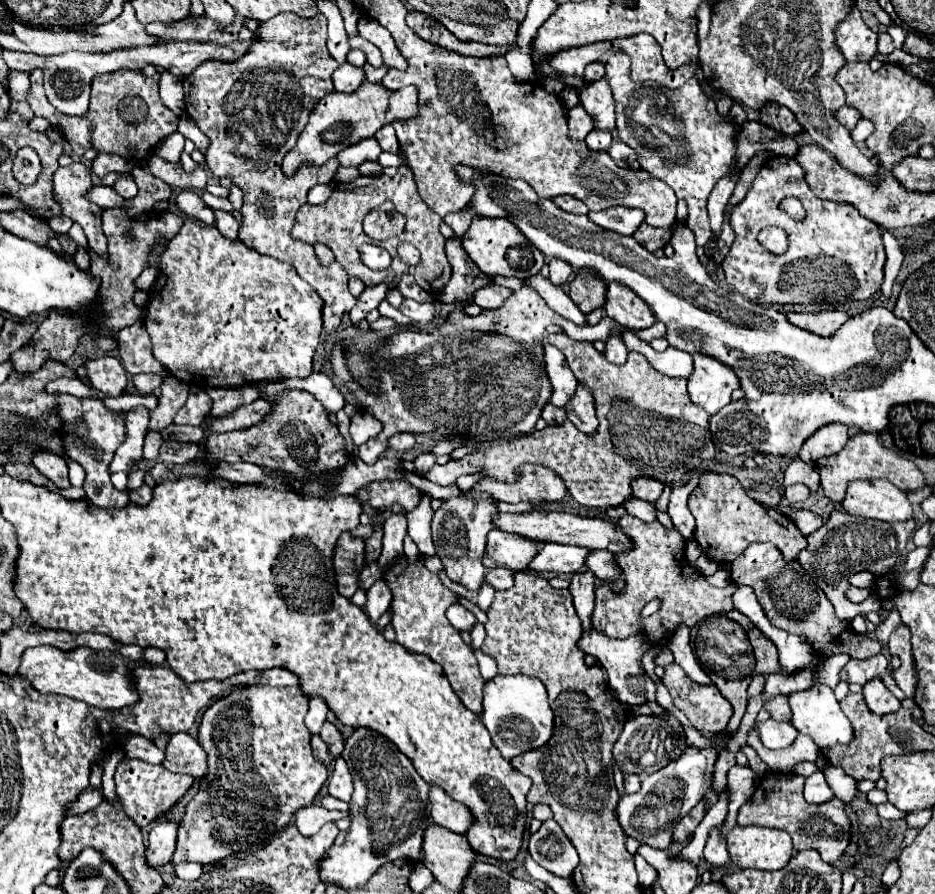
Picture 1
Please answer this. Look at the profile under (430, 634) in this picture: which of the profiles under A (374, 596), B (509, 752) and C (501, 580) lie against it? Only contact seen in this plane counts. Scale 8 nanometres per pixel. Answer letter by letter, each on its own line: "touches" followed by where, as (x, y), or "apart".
A: touches (390, 590)
B: touches (482, 698)
C: apart

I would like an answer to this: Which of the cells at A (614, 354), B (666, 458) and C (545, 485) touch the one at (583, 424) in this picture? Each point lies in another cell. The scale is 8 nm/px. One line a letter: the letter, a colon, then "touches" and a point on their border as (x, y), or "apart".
A: apart
B: touches (595, 414)
C: apart

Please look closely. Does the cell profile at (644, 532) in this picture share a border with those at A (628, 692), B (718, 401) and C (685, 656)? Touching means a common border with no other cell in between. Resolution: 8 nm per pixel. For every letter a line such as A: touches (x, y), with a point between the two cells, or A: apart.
A: touches (622, 638)
B: apart
C: touches (675, 632)

